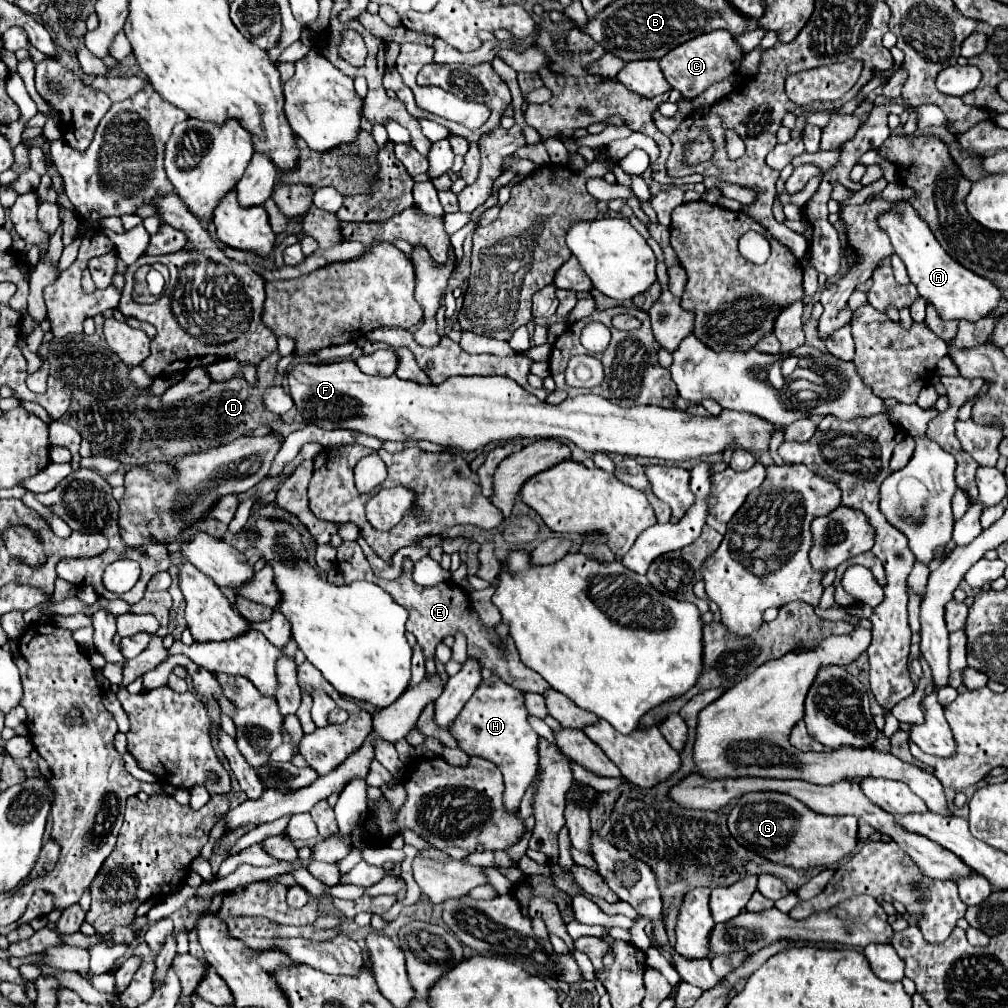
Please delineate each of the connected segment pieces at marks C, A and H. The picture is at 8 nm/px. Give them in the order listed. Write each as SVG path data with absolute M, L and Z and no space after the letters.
M713 30L701 36L695 36L675 50L671 50L667 56L661 58L661 70L665 74L665 80L673 86L673 90L681 92L687 98L699 96L703 90L707 90L711 84L727 78L729 74L737 72L741 66L741 50L735 44L733 36L727 30Z
M897 202L893 204L893 210L883 214L879 218L879 226L889 234L891 244L895 248L895 254L903 260L907 266L907 274L911 282L917 286L919 294L935 306L939 316L943 320L971 320L977 322L979 318L985 318L991 314L1001 300L1001 292L997 286L993 286L987 278L981 278L973 274L971 270L963 268L959 262L955 262L933 238L931 230L923 224L919 214L907 206L907 202Z
M491 676L487 680L481 680L475 694L463 706L459 718L453 724L453 738L467 756L481 756L485 760L491 760L503 772L505 778L503 798L507 802L507 810L519 808L519 802L525 790L531 786L539 766L537 754L539 734L531 728L527 716L529 712L525 708L523 692L505 684L501 678Z

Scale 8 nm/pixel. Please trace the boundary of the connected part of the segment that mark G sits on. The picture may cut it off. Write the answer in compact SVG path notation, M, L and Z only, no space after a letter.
M753 792L739 798L729 812L727 828L747 850L795 870L831 866L849 856L857 846L855 816L823 816L809 810L803 802L779 792Z

